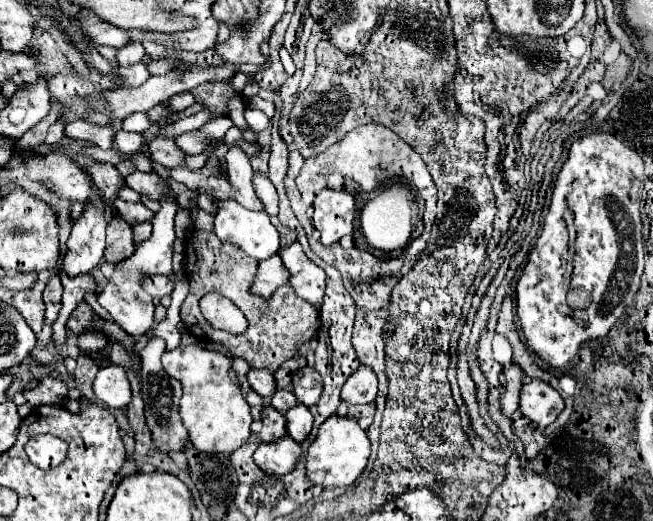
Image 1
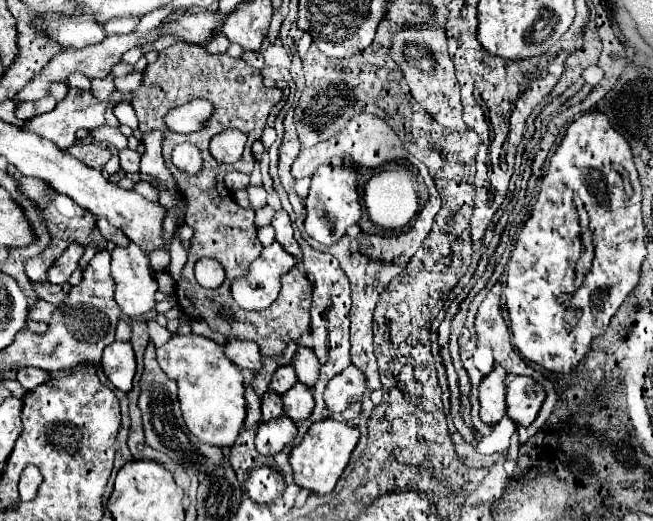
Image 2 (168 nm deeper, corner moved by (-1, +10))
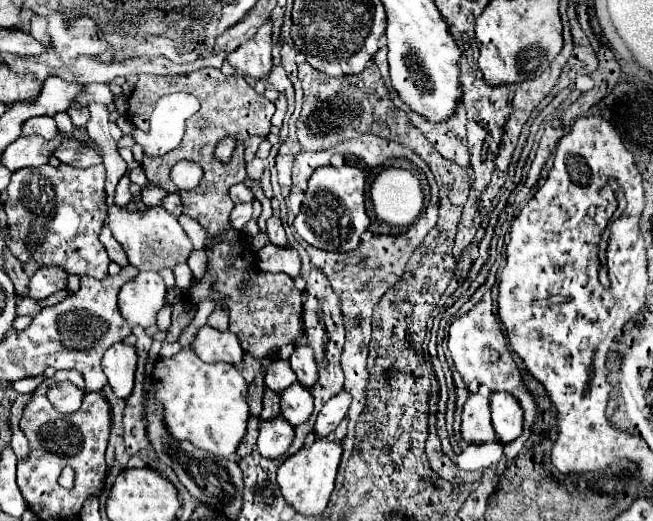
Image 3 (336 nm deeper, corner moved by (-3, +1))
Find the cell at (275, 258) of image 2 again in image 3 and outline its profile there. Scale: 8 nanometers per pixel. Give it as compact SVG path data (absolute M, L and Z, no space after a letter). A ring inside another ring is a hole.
M269 243L257 253L257 267L267 273L299 275L301 259L293 247L277 247Z

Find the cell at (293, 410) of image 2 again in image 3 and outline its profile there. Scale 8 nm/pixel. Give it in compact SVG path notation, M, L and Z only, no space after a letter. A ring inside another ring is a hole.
M293 383L291 389L287 389L281 395L281 415L293 425L305 423L313 413L313 399L309 395L309 389L305 389L301 383Z

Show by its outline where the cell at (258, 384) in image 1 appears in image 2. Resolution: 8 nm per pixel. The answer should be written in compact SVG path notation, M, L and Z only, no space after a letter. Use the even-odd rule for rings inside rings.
M227 338L227 342L223 344L223 352L239 368L249 368L251 372L257 372L261 368L261 354L255 342Z

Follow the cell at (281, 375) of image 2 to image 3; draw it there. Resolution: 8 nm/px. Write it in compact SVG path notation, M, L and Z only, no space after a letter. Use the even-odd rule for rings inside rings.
M275 359L267 365L267 373L265 373L265 385L269 389L273 389L275 393L283 393L287 387L291 387L297 381L297 375L293 373L289 361L283 359Z

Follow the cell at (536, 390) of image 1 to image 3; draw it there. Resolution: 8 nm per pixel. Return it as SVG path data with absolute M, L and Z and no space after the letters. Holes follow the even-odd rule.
M509 393L491 395L491 417L497 439L501 443L511 443L523 433L523 409L519 401Z

